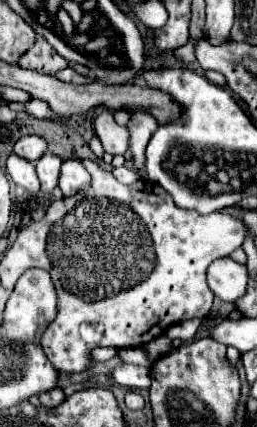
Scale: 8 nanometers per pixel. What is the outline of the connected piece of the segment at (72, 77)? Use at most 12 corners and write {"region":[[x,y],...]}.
{"region":[[72,67],[56,71],[54,77],[66,83],[94,83],[92,77],[78,75]]}

